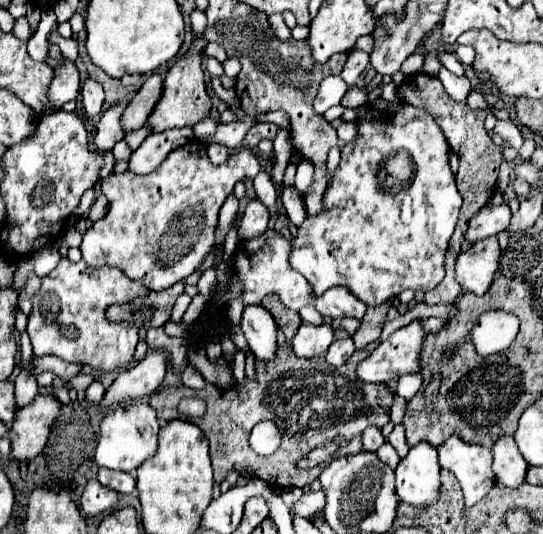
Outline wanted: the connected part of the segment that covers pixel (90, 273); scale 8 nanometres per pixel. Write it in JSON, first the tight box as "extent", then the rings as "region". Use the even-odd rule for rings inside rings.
{"extent":[27,258,147,372],"region":[[[63,258],[59,266],[43,278],[39,292],[33,296],[33,310],[27,324],[33,354],[53,354],[65,362],[89,364],[97,368],[97,372],[121,372],[135,366],[137,330],[133,326],[107,322],[105,308],[145,294],[147,288],[141,282],[129,280],[115,266],[91,268],[83,260],[69,262]]]}

